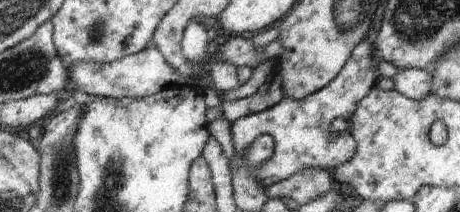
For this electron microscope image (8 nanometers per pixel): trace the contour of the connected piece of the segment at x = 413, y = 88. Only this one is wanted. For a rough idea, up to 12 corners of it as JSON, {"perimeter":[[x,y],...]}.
{"perimeter":[[398,68],[394,90],[411,100],[433,94],[431,73]]}

